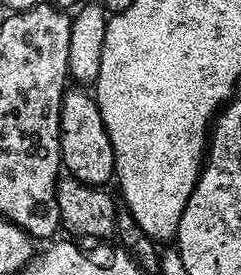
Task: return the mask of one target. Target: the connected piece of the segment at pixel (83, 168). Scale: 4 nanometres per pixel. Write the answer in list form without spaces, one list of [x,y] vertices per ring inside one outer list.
[[[75,90],[68,91],[63,97],[63,105],[61,106],[61,132],[59,138],[61,140],[61,154],[63,155],[63,168],[66,175],[70,179],[78,180],[80,184],[87,184],[90,188],[106,189],[107,183],[116,179],[115,171],[115,151],[113,150],[113,142],[107,133],[105,122],[101,118],[101,110],[94,95],[88,94],[86,91]]]

